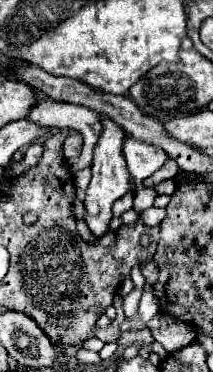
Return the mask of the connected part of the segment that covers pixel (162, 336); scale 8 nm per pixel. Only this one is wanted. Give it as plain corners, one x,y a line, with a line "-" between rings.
159,312
153,320
147,322
153,340
157,340
169,354
181,350
181,346
187,346
189,342
195,340
195,332
191,324
187,324
181,318
169,316
165,312

